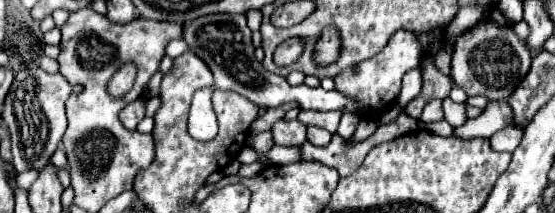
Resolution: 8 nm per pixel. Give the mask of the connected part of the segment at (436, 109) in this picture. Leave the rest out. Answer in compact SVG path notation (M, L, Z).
M431 100L425 108L423 108L423 114L421 114L421 118L419 120L423 120L423 122L439 122L439 120L443 120L443 100Z

